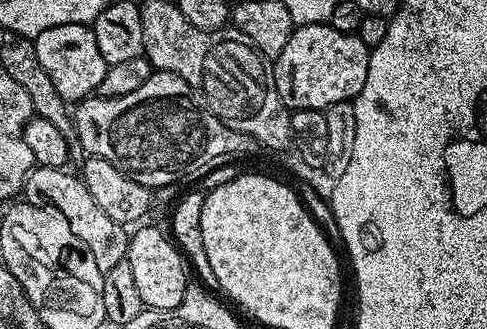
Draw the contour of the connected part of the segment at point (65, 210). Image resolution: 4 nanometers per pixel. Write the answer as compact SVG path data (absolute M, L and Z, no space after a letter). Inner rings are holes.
M36 165L35 169L27 173L27 179L23 181L22 197L29 204L34 206L46 205L59 210L65 220L69 220L69 228L93 252L93 261L97 268L106 272L109 268L114 268L121 264L127 257L127 243L129 241L129 230L126 225L110 218L107 213L100 208L97 200L89 193L89 188L85 188L82 177L78 173L70 174L70 169L58 166Z

